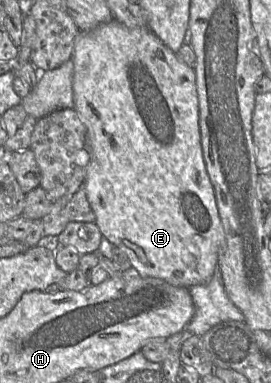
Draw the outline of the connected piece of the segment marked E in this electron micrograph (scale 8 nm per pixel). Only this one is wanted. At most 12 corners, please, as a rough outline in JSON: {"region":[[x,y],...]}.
{"region":[[149,28],[79,32],[101,234],[189,288],[224,229],[195,68]]}

